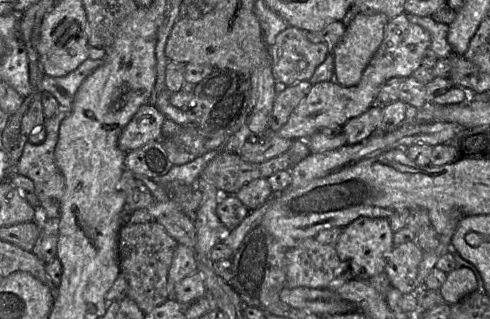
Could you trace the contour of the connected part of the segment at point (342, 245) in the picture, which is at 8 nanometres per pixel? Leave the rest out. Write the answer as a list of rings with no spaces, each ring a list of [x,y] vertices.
[[[359,217],[343,228],[334,247],[355,277],[368,280],[385,272],[387,258],[394,248],[393,235],[388,218]]]

